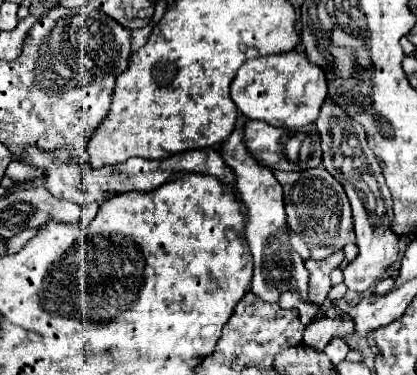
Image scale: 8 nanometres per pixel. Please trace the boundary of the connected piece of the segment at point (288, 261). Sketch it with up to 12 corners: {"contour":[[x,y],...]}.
{"contour":[[222,146],[246,206],[254,256],[250,292],[278,302],[308,290],[308,270],[288,244],[282,186],[244,148]]}

